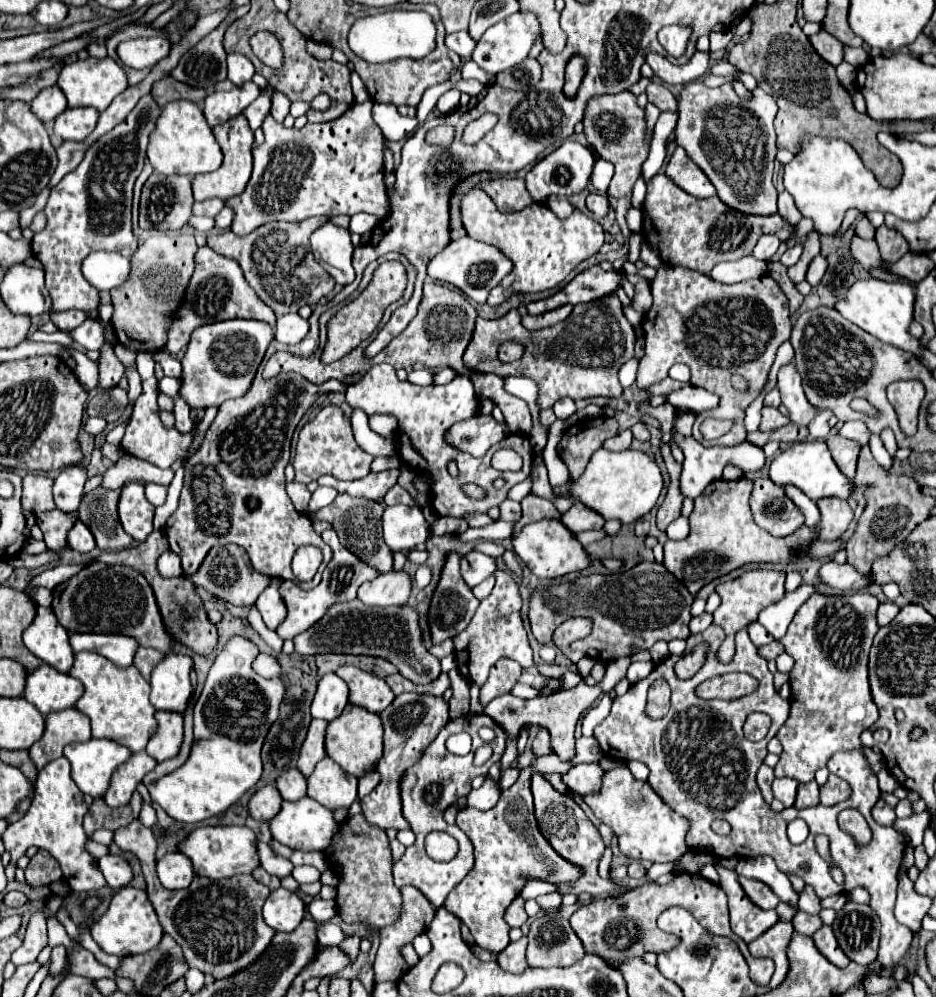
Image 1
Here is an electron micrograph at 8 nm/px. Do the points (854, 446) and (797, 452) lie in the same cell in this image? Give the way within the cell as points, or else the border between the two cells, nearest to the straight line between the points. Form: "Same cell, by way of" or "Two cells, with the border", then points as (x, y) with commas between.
Two cells, with the border (825, 440), (832, 459), (834, 459), (840, 471), (845, 475), (845, 478), (848, 478), (849, 484), (853, 484)

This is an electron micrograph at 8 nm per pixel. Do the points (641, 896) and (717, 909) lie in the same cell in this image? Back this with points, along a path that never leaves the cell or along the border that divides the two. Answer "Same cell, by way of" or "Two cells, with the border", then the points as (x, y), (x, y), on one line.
Same cell, by way of (698, 903)

